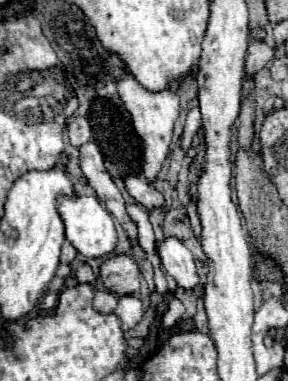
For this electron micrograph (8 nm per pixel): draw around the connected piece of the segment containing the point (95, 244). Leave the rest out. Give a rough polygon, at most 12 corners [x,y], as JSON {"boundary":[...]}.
{"boundary":[[97,196],[61,198],[65,236],[85,258],[115,250],[113,216]]}

